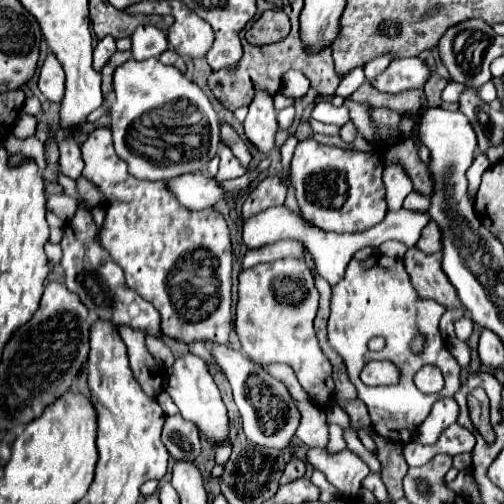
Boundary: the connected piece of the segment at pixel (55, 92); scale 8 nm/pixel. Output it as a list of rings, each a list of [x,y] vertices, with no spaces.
[[[48,54],[44,60],[38,88],[50,102],[60,102],[64,96],[64,70],[54,54]]]

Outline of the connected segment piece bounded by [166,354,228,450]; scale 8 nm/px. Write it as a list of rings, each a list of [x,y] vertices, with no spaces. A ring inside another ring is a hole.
[[[186,354],[186,356],[178,358],[166,372],[166,392],[170,394],[172,402],[178,406],[178,412],[186,420],[190,420],[198,426],[200,434],[210,442],[212,450],[216,450],[218,444],[228,440],[226,406],[224,406],[220,390],[214,384],[214,380],[212,380],[212,376],[210,376],[202,358],[198,358],[194,354]]]

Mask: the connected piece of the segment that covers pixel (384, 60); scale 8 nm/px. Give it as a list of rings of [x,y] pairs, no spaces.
[[[384,54],[384,56],[378,56],[378,58],[370,60],[370,62],[364,66],[364,70],[366,70],[366,78],[368,78],[368,80],[374,80],[376,74],[384,72],[392,60],[394,60],[392,54]]]

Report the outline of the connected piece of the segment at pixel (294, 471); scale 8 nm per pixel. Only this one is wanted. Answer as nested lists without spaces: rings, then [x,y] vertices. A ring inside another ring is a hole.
[[[292,456],[292,460],[286,464],[286,470],[284,470],[280,484],[288,484],[292,480],[298,480],[304,476],[304,472],[306,472],[306,464],[302,460],[298,460],[296,456]]]

